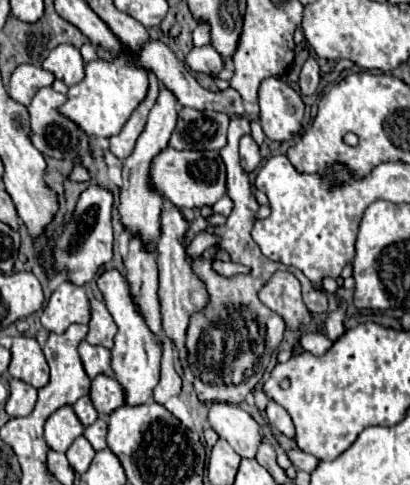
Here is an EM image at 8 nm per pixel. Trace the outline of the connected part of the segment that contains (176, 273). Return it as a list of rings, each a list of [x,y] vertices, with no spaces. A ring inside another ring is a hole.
[[[172,204],[170,208],[162,210],[160,222],[162,222],[162,234],[158,238],[156,252],[158,252],[158,270],[160,270],[158,296],[160,296],[160,306],[162,306],[162,332],[166,338],[170,338],[176,344],[178,358],[182,366],[186,366],[186,354],[188,354],[186,336],[188,336],[190,316],[208,306],[210,294],[204,282],[194,274],[194,268],[192,268],[194,260],[188,256],[188,244],[184,240],[184,236],[188,234],[188,220],[184,212]]]

